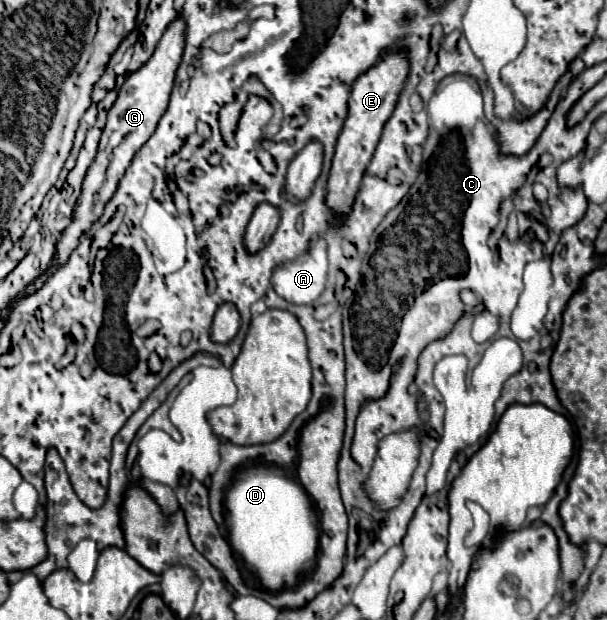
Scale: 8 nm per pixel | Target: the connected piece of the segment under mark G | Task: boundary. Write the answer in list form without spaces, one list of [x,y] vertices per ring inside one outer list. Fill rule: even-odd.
[[[175,20],[169,24],[169,28],[165,30],[163,38],[159,40],[153,56],[147,60],[147,64],[143,64],[139,70],[131,72],[125,80],[125,84],[121,86],[119,90],[119,96],[115,100],[115,104],[111,106],[109,114],[107,114],[107,124],[103,128],[103,134],[101,134],[101,142],[99,142],[99,150],[97,150],[97,156],[93,160],[93,164],[89,166],[87,170],[87,176],[83,180],[83,188],[81,188],[81,196],[75,204],[75,210],[73,210],[73,220],[71,224],[61,232],[59,240],[57,240],[57,246],[55,246],[55,254],[49,262],[49,268],[39,274],[25,290],[23,290],[23,296],[29,296],[37,290],[43,288],[43,284],[55,274],[57,268],[65,266],[71,252],[79,246],[81,242],[81,236],[91,230],[91,226],[101,218],[103,214],[103,208],[105,204],[113,198],[125,170],[131,166],[131,160],[133,156],[137,154],[137,150],[149,140],[149,136],[155,132],[155,126],[159,122],[159,118],[163,116],[165,108],[167,108],[167,102],[169,102],[169,92],[171,92],[171,86],[173,86],[173,76],[175,76],[175,70],[177,70],[177,64],[181,62],[181,52],[183,52],[183,30],[185,30],[185,24],[183,20]]]

